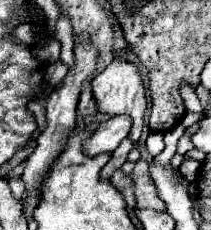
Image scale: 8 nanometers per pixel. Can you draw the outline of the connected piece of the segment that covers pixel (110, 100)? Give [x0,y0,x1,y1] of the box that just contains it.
[92,60,146,146]

